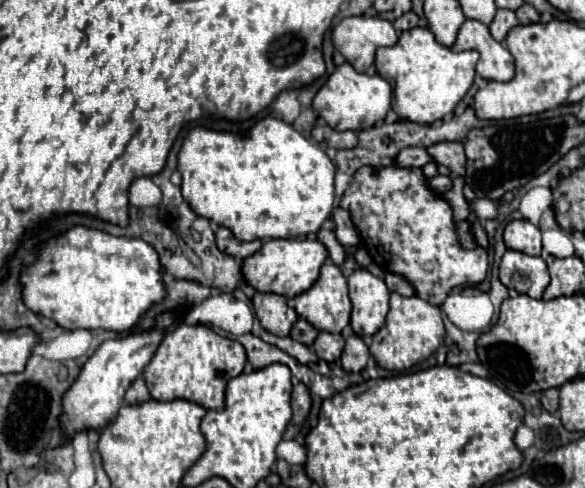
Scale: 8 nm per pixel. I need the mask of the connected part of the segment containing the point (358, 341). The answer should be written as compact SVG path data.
M350 334L346 338L346 346L342 352L342 368L346 372L360 372L360 370L364 370L368 358L370 358L370 352L368 352L368 346L364 344L364 340L356 334Z

